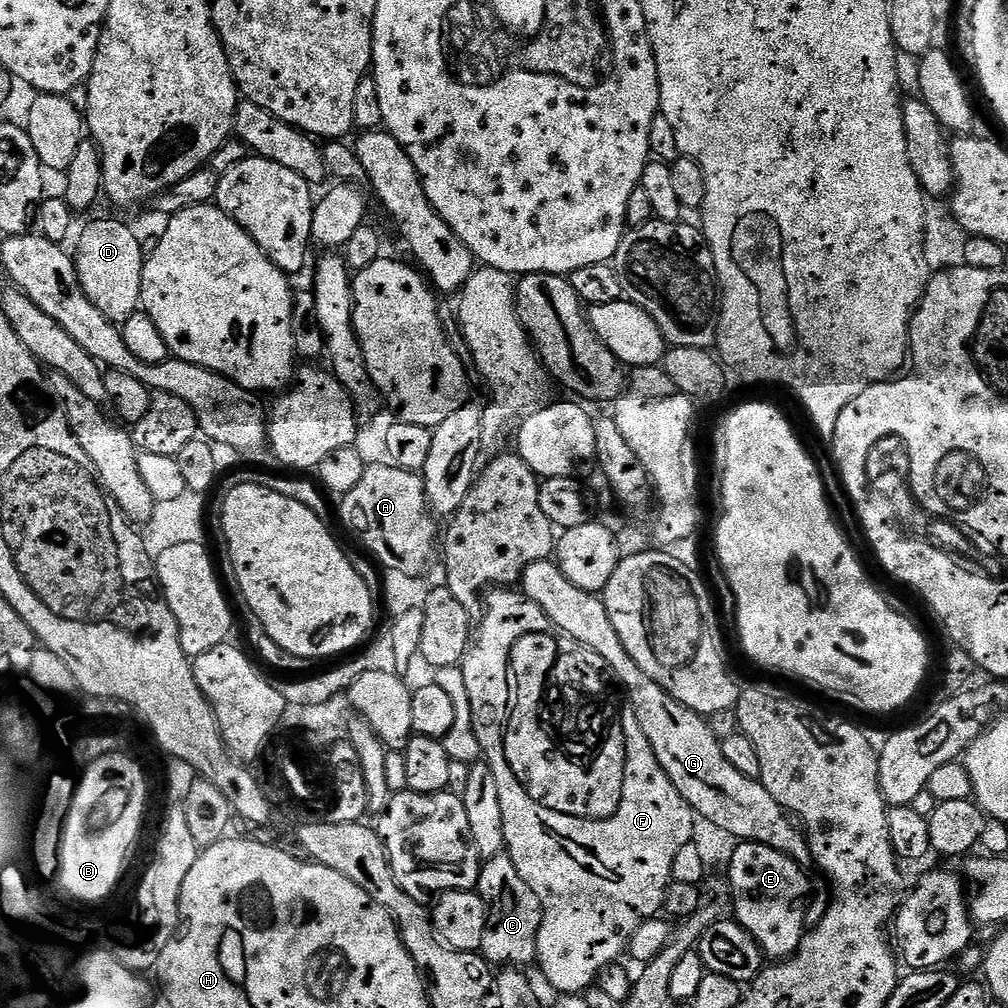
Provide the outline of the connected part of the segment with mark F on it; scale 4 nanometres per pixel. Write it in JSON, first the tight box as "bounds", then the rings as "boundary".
{"bounds":[462,586,698,994],"boundary":[[[504,586],[493,587],[484,600],[484,619],[479,621],[478,635],[462,661],[462,669],[473,710],[473,732],[481,743],[486,763],[494,770],[494,779],[498,781],[506,855],[514,862],[514,866],[518,866],[518,874],[526,878],[526,886],[538,894],[538,902],[542,902],[544,917],[538,930],[535,963],[540,964],[545,978],[557,988],[557,993],[584,994],[599,981],[601,970],[617,963],[623,952],[625,955],[638,926],[653,919],[663,909],[668,886],[673,883],[672,863],[682,846],[693,843],[692,831],[698,825],[698,820],[674,782],[670,782],[666,770],[662,770],[646,734],[642,734],[642,726],[638,726],[632,700],[617,683],[614,670],[606,658],[602,658],[602,654],[594,654],[594,650],[578,642],[578,638],[570,638],[562,626],[546,626],[544,630],[534,630],[530,634],[522,634],[520,628],[516,628],[516,632],[512,630],[512,620],[538,620],[536,616],[538,610],[535,602],[523,591],[509,590]]]}

